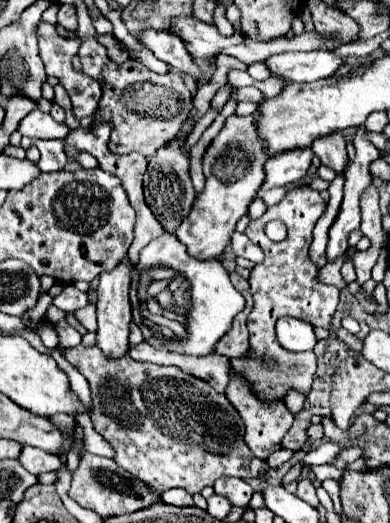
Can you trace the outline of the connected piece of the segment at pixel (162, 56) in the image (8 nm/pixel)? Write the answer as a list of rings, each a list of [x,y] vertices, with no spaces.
[[[146,29],[146,31],[138,37],[138,41],[140,41],[148,51],[152,51],[156,59],[160,59],[160,61],[164,61],[164,63],[168,63],[168,65],[172,65],[172,67],[178,67],[178,69],[182,69],[184,73],[190,73],[196,81],[206,79],[206,77],[200,73],[200,69],[196,67],[194,59],[192,59],[190,53],[186,51],[186,47],[180,43],[180,39],[174,37],[170,31],[150,31],[150,29]]]

